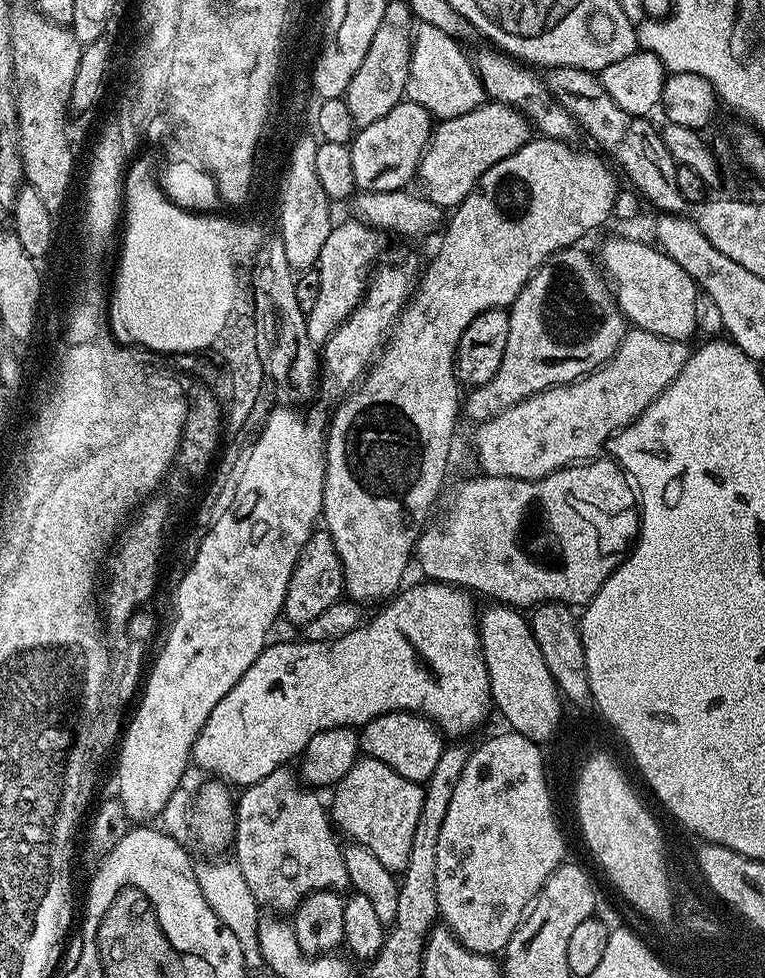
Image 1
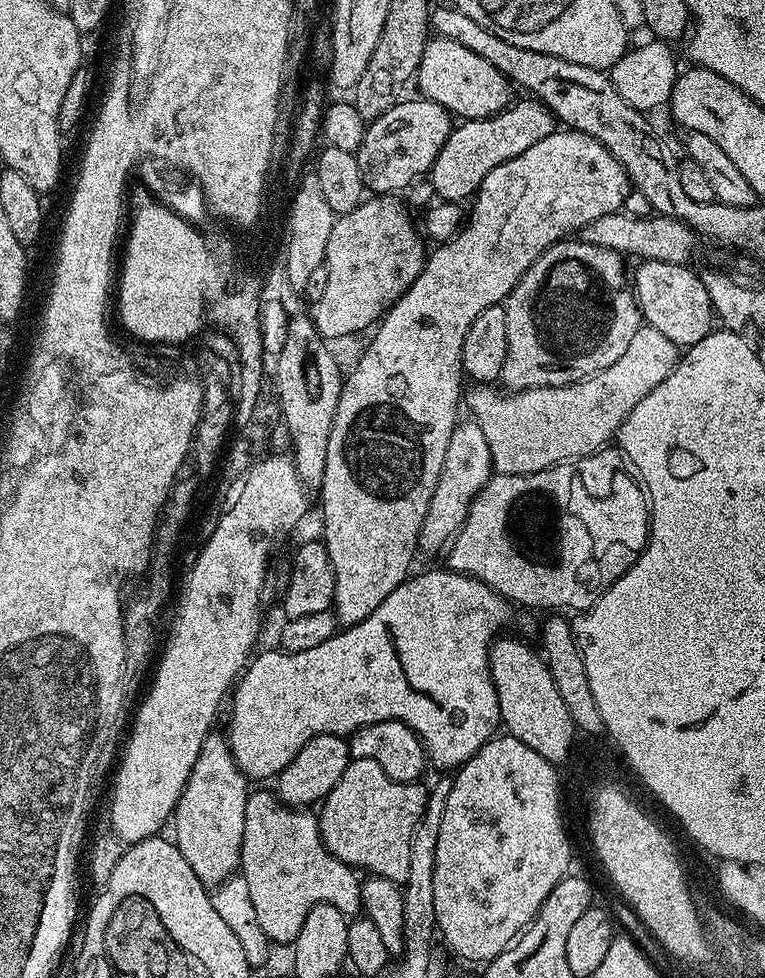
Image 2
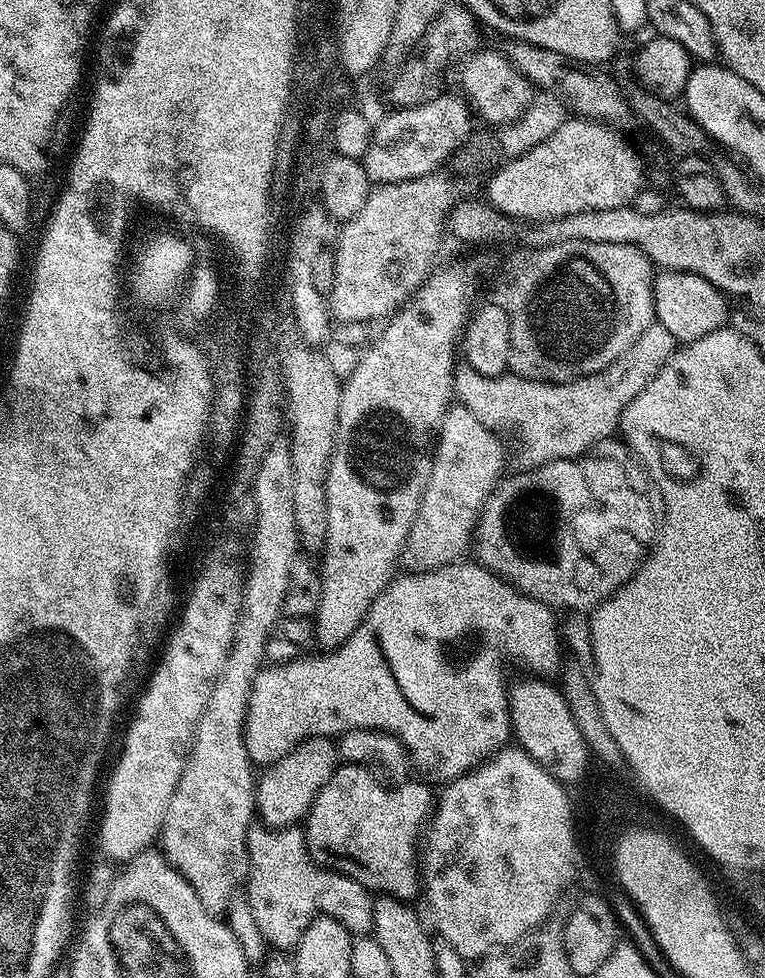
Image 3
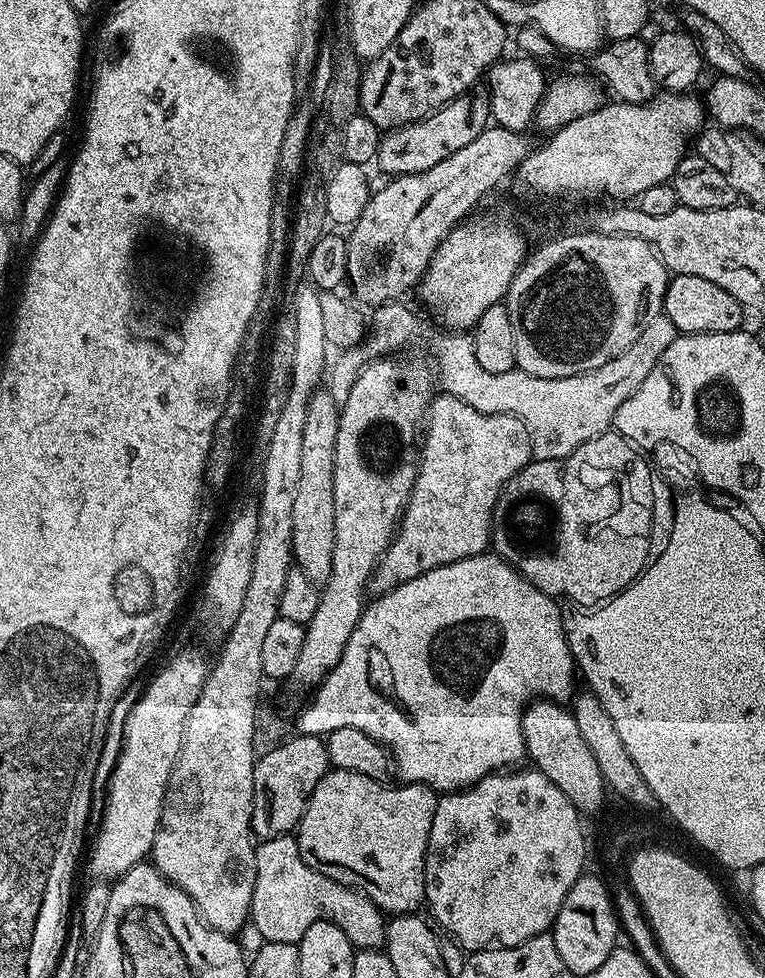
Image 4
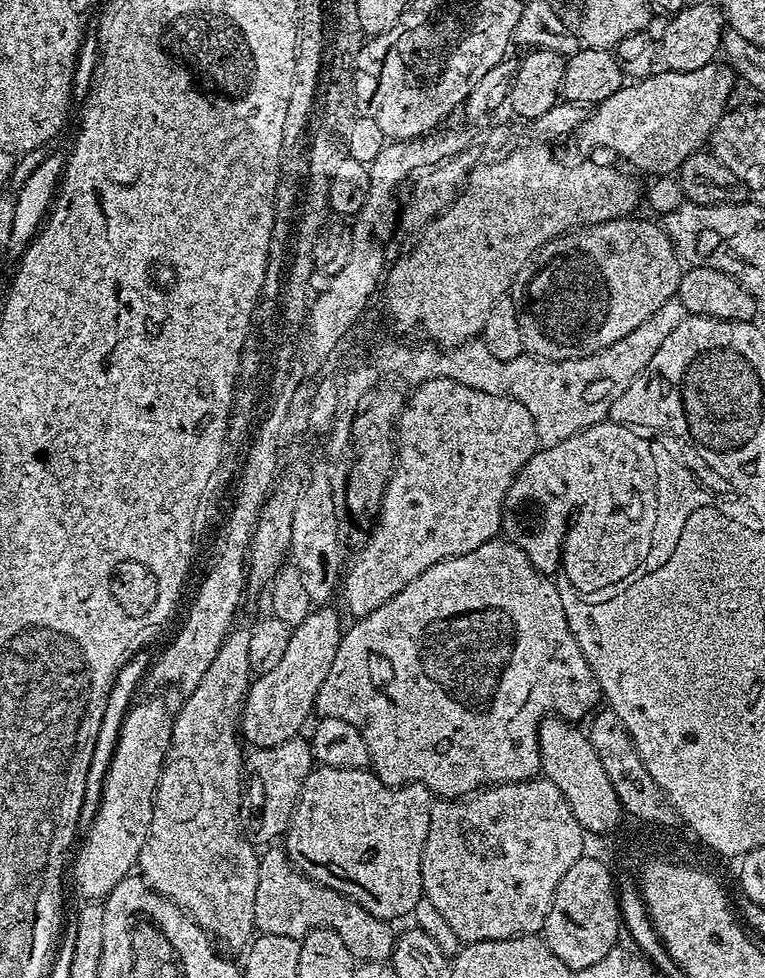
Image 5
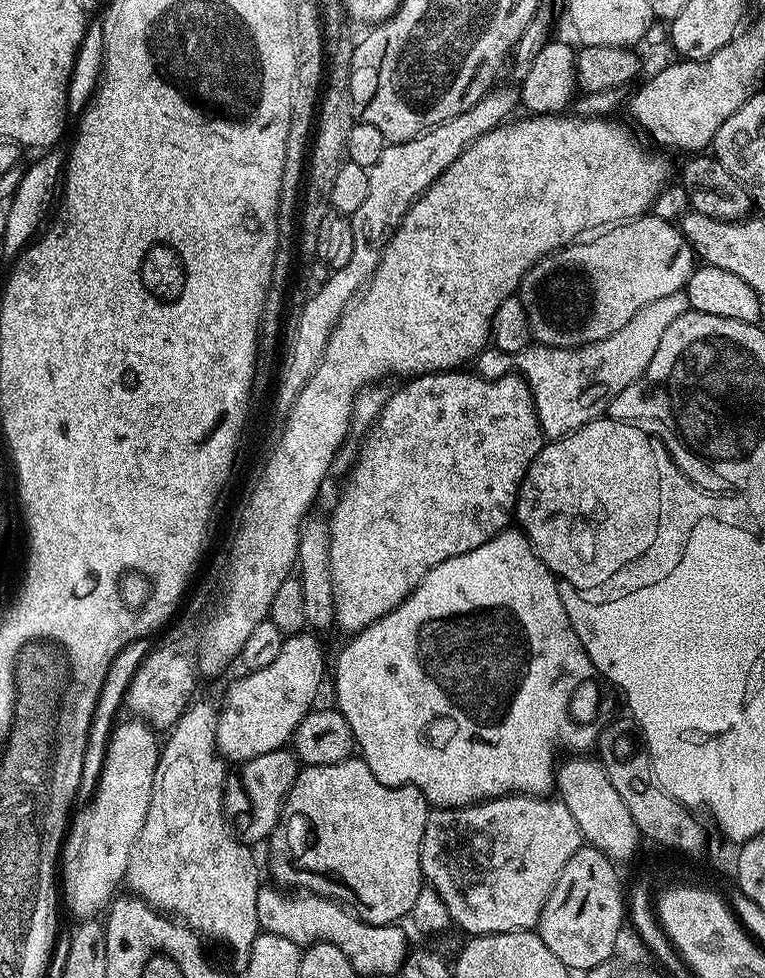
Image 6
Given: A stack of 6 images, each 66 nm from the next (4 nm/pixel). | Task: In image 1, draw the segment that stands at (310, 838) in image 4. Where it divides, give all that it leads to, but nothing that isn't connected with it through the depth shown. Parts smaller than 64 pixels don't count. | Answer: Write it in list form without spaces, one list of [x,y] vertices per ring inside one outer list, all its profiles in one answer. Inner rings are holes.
[[[360,758],[348,771],[346,778],[335,785],[332,794],[330,819],[333,825],[341,833],[344,831],[351,843],[366,846],[366,850],[370,850],[370,854],[374,854],[382,866],[394,874],[403,873],[410,858],[414,826],[418,826],[418,814],[422,810],[423,787],[390,770],[386,762]]]

